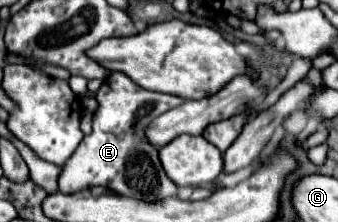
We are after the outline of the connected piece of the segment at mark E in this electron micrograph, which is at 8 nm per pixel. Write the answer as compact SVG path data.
M113 72L103 80L95 98L99 108L93 114L93 132L81 140L73 156L65 162L59 178L59 190L73 194L85 188L105 186L119 196L141 198L149 202L177 196L177 186L165 174L159 162L159 150L149 144L145 130L153 118L181 106L183 98L139 88L129 80L129 76L119 72Z

